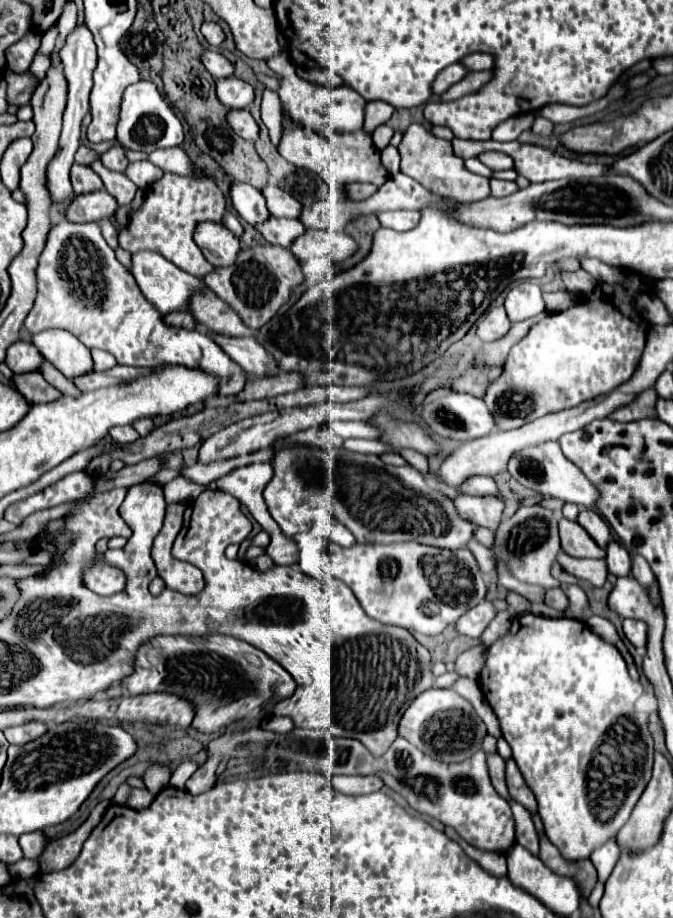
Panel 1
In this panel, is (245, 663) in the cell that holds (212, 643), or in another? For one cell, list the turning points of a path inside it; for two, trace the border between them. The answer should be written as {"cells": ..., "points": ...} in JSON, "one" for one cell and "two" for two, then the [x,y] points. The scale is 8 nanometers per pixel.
{"cells":"one","points":[[228,652]]}

